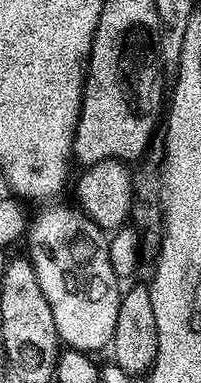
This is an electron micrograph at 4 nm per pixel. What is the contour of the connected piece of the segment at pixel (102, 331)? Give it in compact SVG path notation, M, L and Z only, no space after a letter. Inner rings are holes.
M55 204L52 208L37 213L35 221L32 224L30 221L25 232L26 255L35 267L41 290L45 290L49 310L53 310L53 322L57 322L59 339L68 349L77 352L95 354L98 348L106 349L112 343L121 297L121 280L109 262L108 239L108 233L98 228L86 213L78 207L66 208L63 204Z

